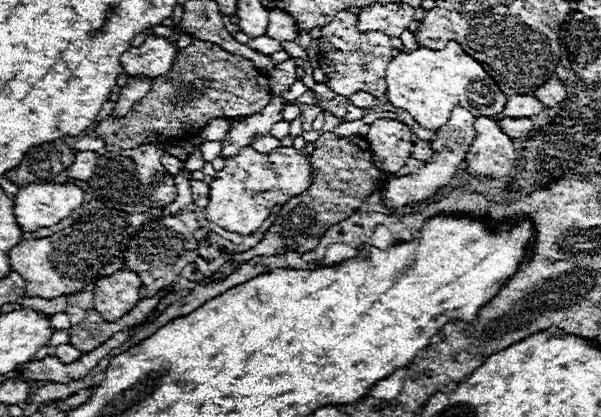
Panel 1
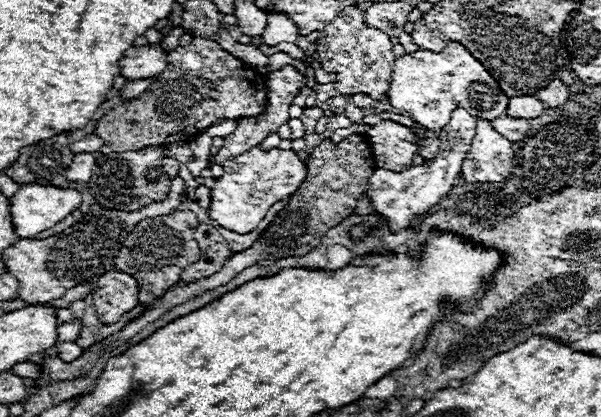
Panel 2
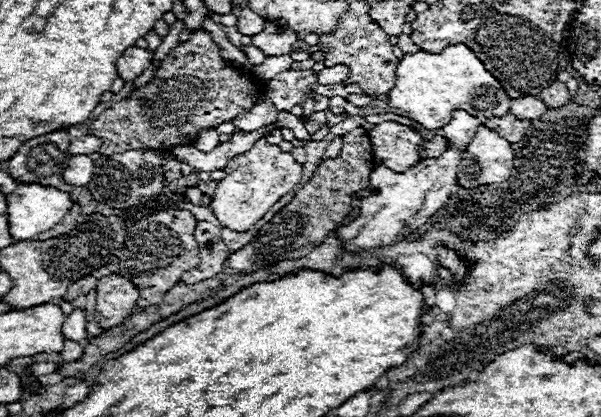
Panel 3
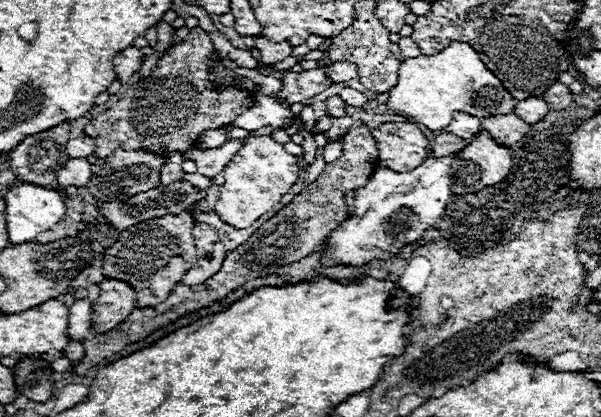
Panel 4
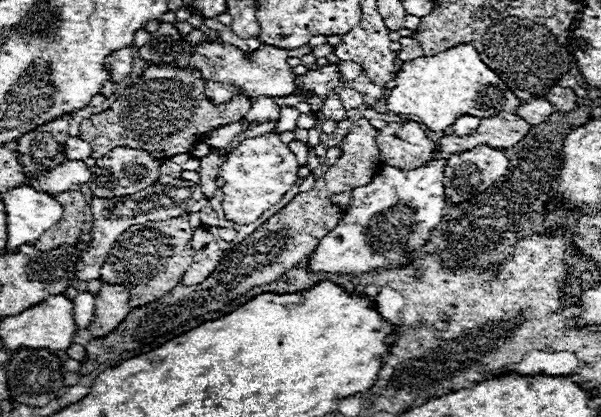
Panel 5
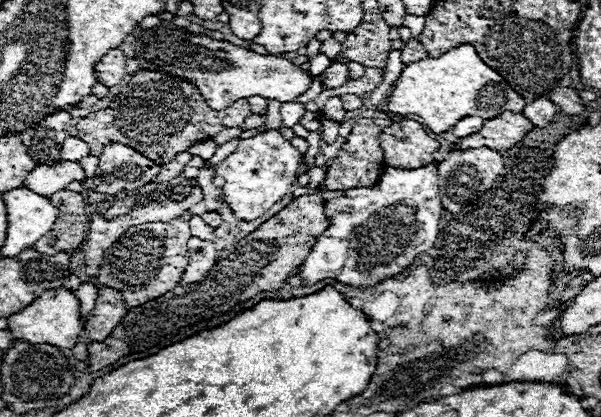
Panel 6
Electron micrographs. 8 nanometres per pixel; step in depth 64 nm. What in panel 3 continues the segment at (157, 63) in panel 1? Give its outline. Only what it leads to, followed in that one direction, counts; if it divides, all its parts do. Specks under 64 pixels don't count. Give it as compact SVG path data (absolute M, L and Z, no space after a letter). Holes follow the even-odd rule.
M136 46L128 48L116 60L116 66L120 70L120 78L126 82L138 78L144 70L148 70L152 66L152 56L154 56L152 50L144 50L144 48L136 48Z

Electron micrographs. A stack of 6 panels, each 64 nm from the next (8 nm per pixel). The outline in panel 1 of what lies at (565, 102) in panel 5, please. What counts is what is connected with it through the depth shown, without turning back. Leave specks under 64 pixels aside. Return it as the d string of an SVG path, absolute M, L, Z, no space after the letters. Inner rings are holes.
M556 76L550 78L544 86L540 86L538 90L534 90L534 96L544 104L544 106L556 106L566 98L566 88L562 84L562 80L558 80Z

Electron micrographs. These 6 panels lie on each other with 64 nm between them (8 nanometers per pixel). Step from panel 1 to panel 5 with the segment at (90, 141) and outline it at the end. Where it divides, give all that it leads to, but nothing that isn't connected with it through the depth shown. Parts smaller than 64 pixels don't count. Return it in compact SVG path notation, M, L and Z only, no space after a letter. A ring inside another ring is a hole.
M70 136L66 140L66 144L64 144L64 152L66 152L68 160L86 160L92 154L92 148L90 148L90 144L86 140Z

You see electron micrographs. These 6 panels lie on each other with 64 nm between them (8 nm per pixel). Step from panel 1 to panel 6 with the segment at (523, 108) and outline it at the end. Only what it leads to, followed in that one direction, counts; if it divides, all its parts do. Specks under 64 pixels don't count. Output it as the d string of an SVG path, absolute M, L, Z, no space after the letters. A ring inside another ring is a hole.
M536 98L534 102L526 104L522 114L534 124L534 126L546 126L552 122L552 116L558 112L558 106L552 104L546 98Z

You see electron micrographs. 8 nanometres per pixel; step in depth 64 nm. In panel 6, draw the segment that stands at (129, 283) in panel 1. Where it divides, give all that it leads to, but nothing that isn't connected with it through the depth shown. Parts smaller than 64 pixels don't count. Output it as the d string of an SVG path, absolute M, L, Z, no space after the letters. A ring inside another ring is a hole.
M102 286L98 290L96 306L94 306L94 310L90 312L90 316L84 324L86 336L90 340L100 340L102 342L104 338L108 338L108 334L112 334L114 326L122 320L122 316L126 312L128 312L128 308L126 308L122 292L118 292L114 288L108 288L108 286Z

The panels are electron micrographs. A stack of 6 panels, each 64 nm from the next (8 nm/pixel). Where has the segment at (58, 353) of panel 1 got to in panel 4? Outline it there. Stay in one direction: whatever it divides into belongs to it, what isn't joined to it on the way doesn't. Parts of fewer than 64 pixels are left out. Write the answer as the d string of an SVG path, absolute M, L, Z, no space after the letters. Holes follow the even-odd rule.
M70 340L68 346L66 346L66 350L64 350L62 354L64 354L68 360L78 362L78 360L84 356L84 346L82 346L82 342L74 342L74 340Z

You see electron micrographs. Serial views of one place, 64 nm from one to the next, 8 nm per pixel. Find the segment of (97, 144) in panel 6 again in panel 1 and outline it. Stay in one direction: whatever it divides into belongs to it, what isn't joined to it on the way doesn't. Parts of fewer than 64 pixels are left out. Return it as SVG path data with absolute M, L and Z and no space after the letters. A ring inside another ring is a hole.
M194 40L188 48L178 50L172 70L152 80L150 92L138 100L124 118L106 118L98 124L96 132L106 142L106 150L136 148L148 142L148 134L162 138L156 140L186 140L204 128L212 118L238 118L252 116L268 106L272 90L268 78L246 58L226 52L222 46Z

